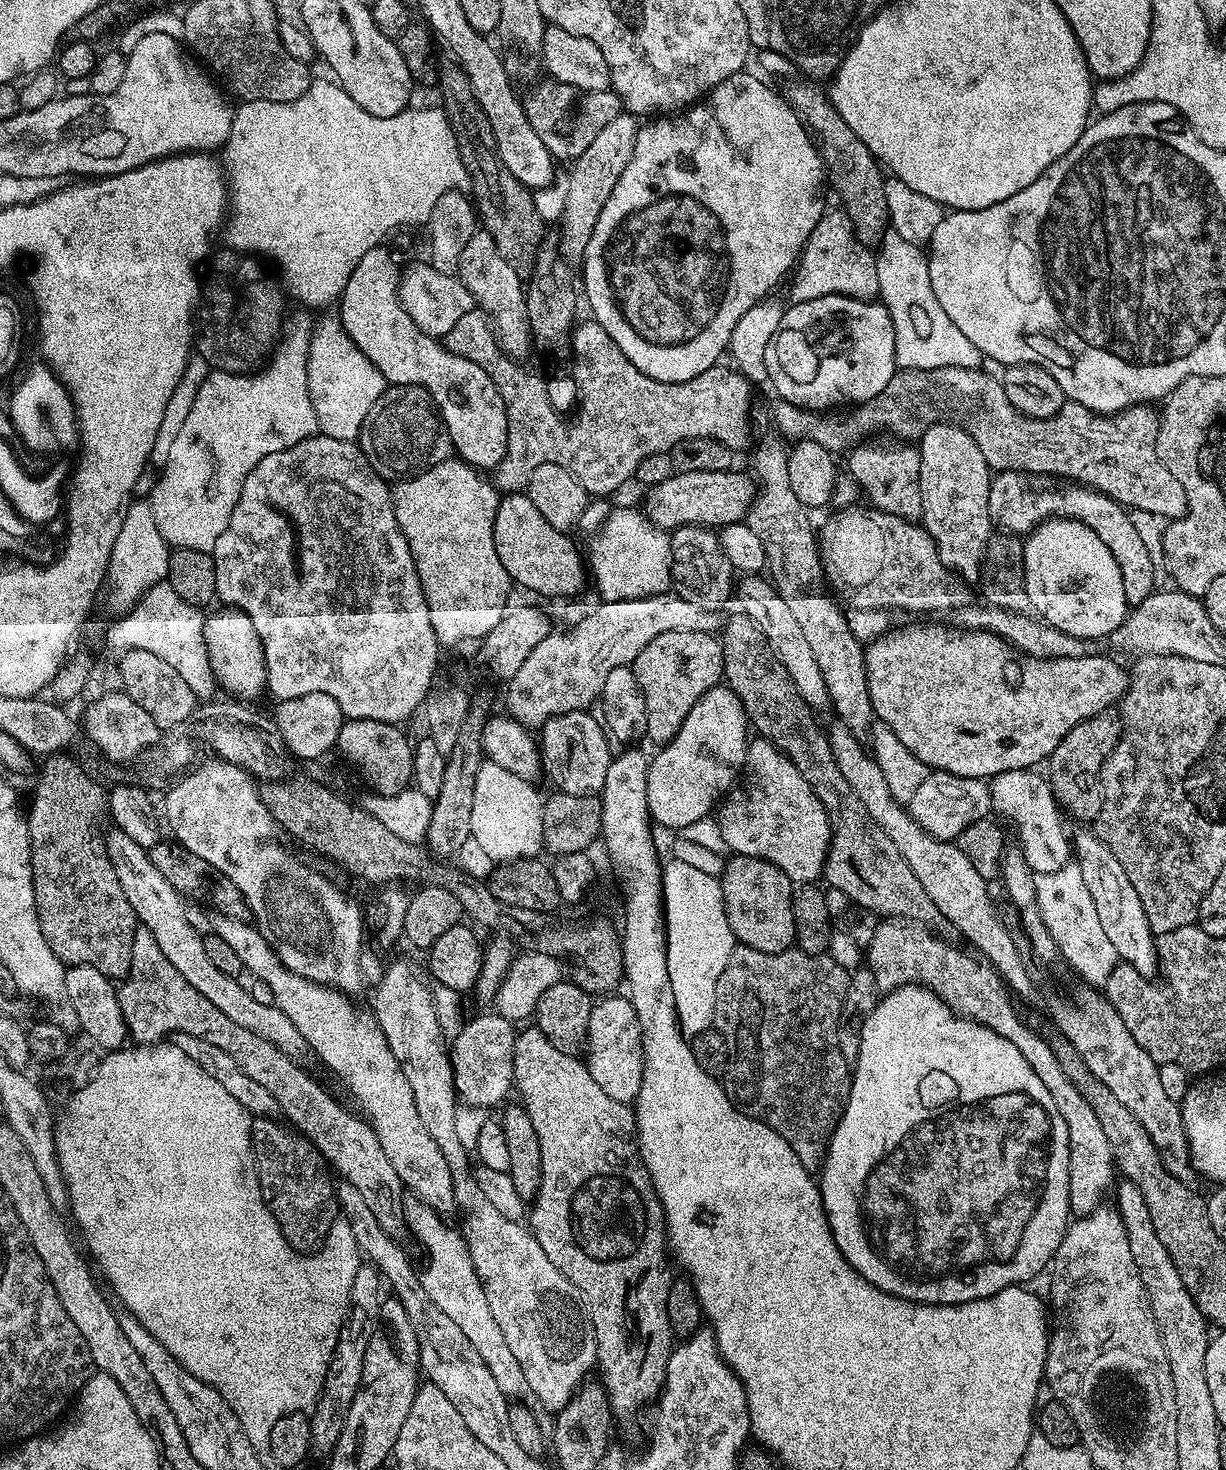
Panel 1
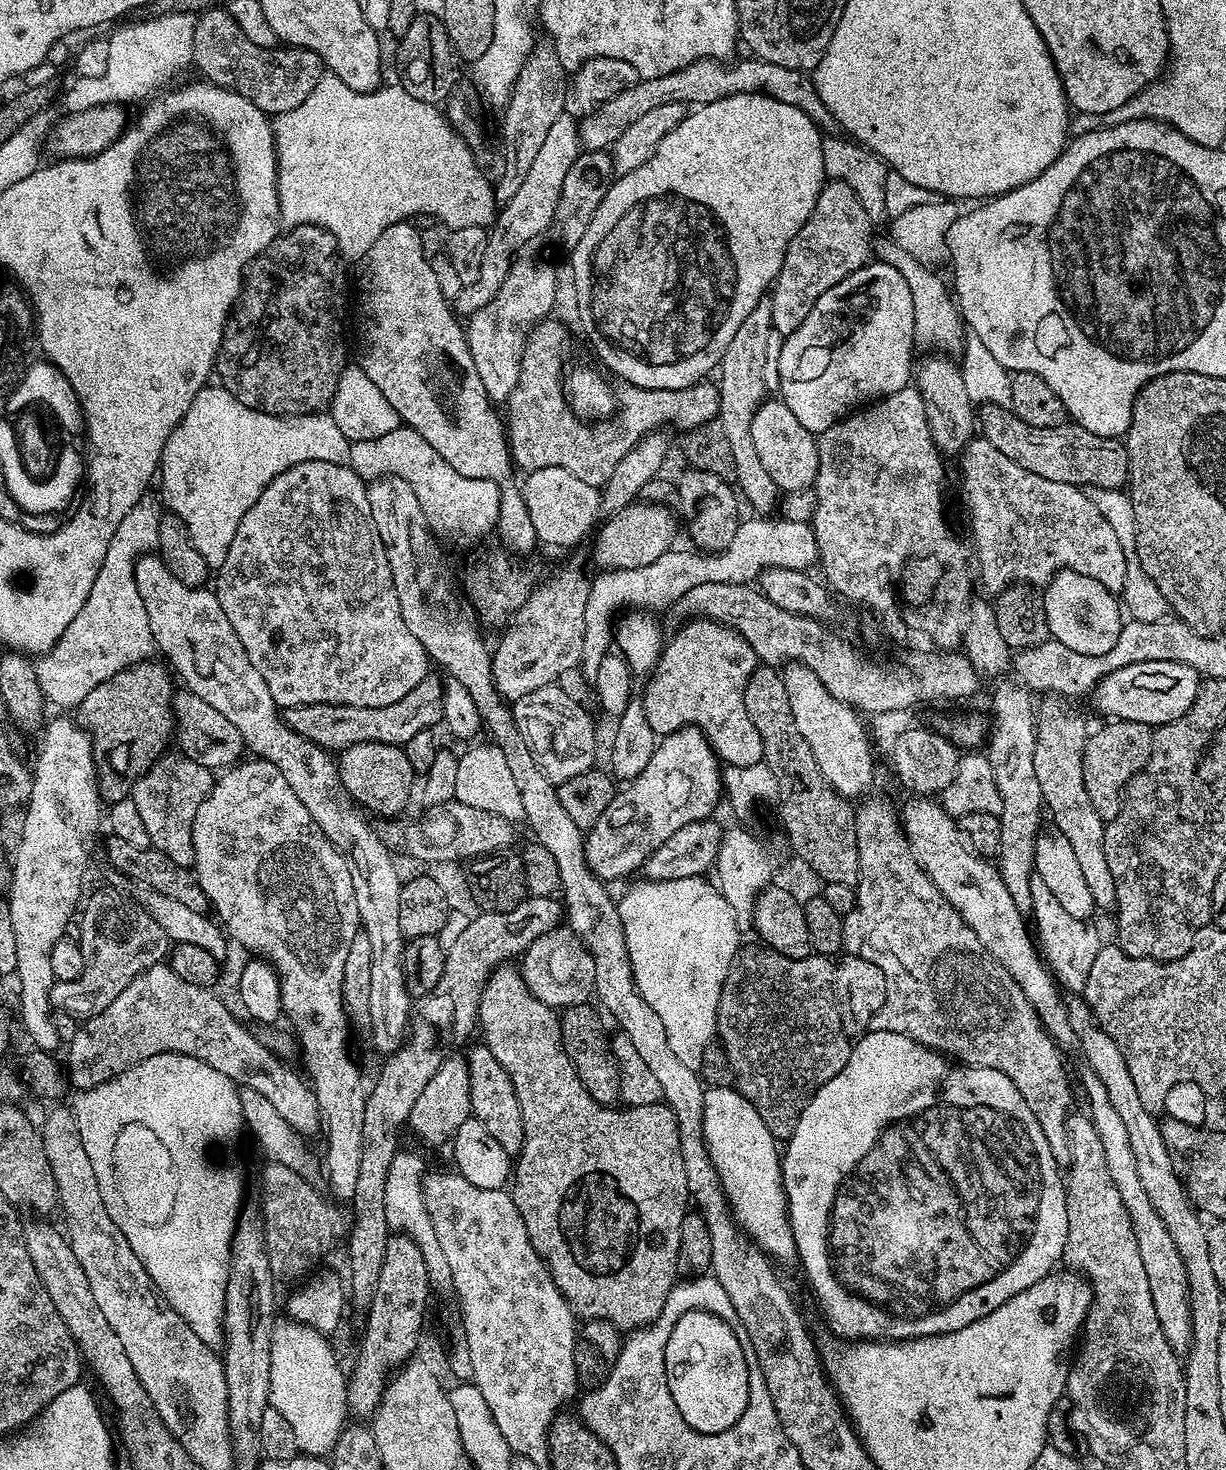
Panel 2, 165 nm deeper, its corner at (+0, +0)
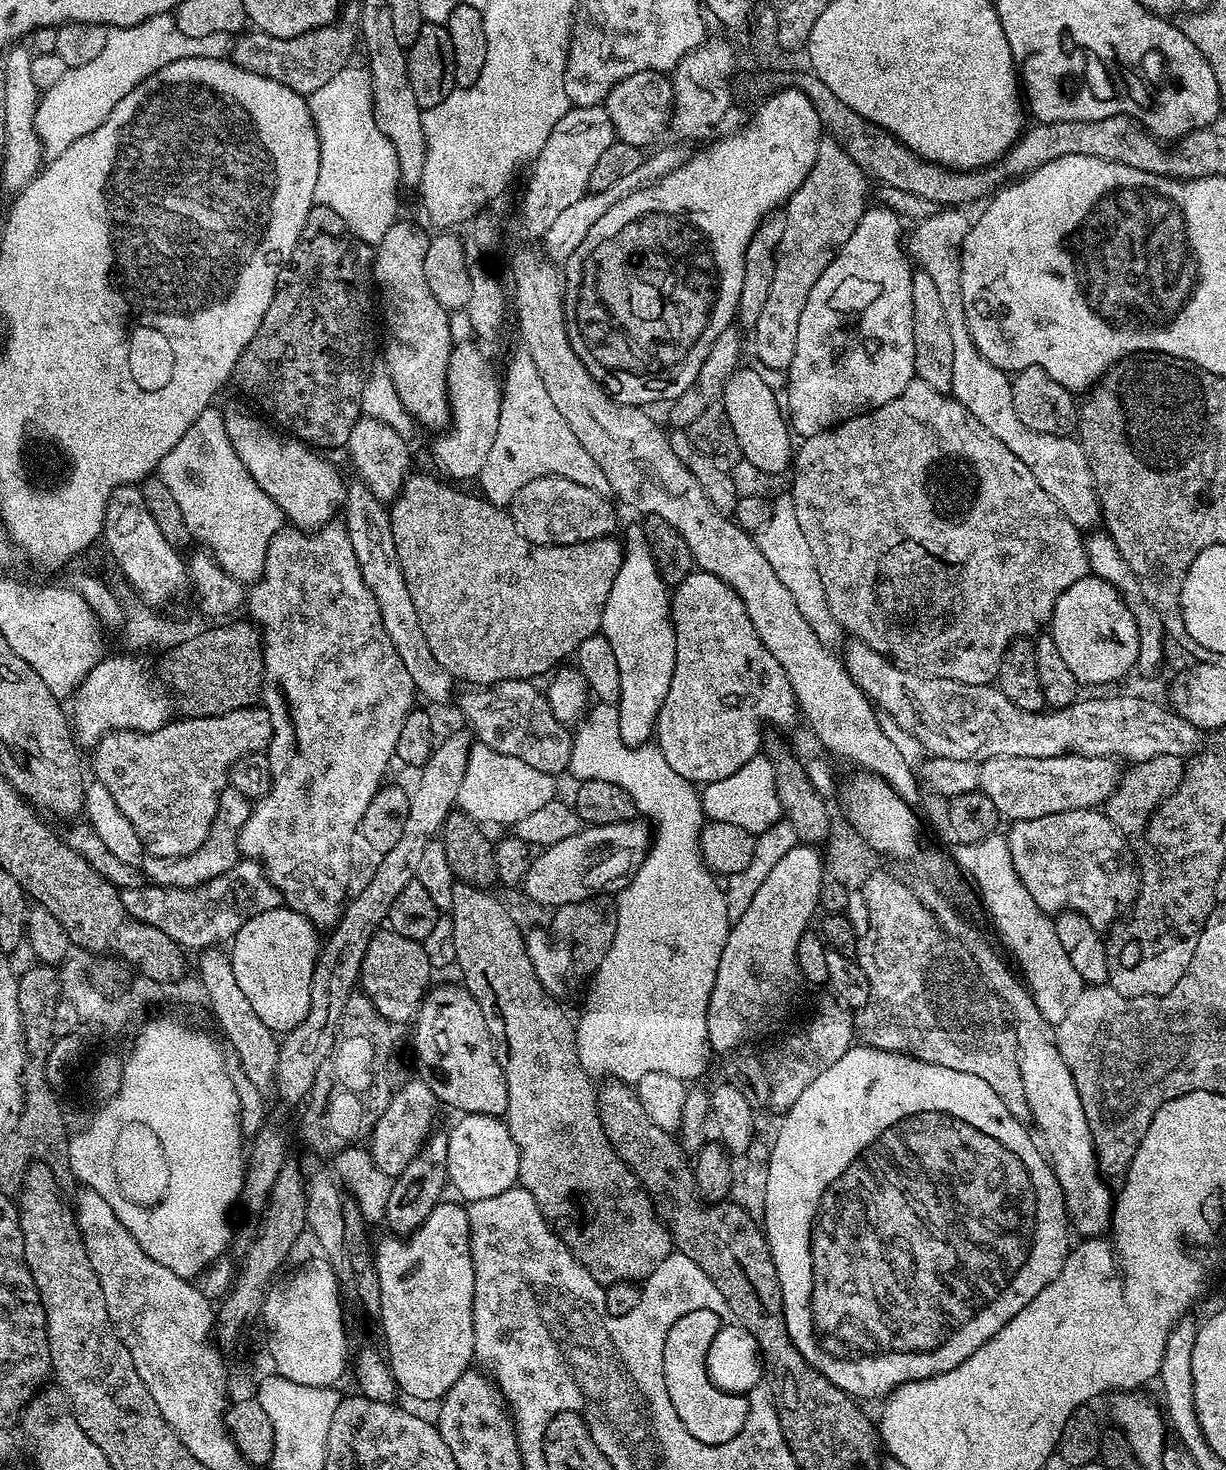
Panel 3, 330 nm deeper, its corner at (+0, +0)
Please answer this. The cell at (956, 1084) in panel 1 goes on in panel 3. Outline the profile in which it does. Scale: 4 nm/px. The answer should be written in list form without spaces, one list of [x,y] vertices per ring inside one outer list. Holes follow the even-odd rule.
[[[853,1046],[802,1090],[798,1102],[783,1113],[781,1120],[784,1121],[776,1132],[776,1141],[770,1144],[762,1231],[768,1239],[782,1294],[786,1330],[802,1358],[848,1396],[861,1401],[879,1401],[900,1384],[954,1370],[954,1366],[966,1362],[978,1346],[994,1338],[1026,1302],[1034,1302],[1038,1293],[1058,1278],[1070,1251],[1070,1221],[1062,1186],[1058,1186],[1058,1178],[1052,1173],[1041,1145],[1031,1131],[1024,1129],[1027,1128],[1025,1121],[1014,1118],[1002,1098],[998,1098],[982,1078],[974,1078],[974,1074],[962,1070],[946,1070],[946,1066],[934,1066],[900,1052]]]

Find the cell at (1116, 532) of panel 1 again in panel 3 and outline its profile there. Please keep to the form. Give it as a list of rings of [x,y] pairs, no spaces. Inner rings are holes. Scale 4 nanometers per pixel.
[[[914,378],[898,398],[851,416],[835,428],[803,437],[794,452],[791,476],[794,514],[798,514],[798,526],[802,526],[810,554],[814,554],[818,578],[822,578],[822,590],[826,590],[826,602],[836,623],[849,637],[866,642],[866,646],[878,654],[905,668],[923,672],[925,676],[950,678],[970,686],[993,683],[1002,654],[1006,654],[1012,641],[1031,637],[1040,630],[1035,628],[1043,624],[1045,627],[1051,621],[1052,607],[1060,595],[1090,572],[1086,540],[1084,536],[1080,537],[1081,529],[1060,513],[1054,498],[1034,482],[1034,474],[1030,474],[1024,463],[1018,462],[1013,452],[1003,442],[998,442],[998,438],[994,438],[994,434],[990,434],[990,430],[986,430],[986,426],[982,426],[966,406],[959,404],[955,396],[934,390],[934,386],[925,380]]]

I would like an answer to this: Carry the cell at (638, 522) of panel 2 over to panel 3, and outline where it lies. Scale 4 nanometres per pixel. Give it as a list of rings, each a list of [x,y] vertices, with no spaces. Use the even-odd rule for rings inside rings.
[[[413,471],[404,481],[402,490],[396,495],[395,500],[391,501],[389,511],[398,562],[401,563],[406,587],[410,590],[410,597],[413,598],[427,646],[430,646],[430,651],[439,665],[444,667],[456,682],[465,680],[468,686],[489,686],[502,683],[503,680],[535,681],[536,676],[547,677],[557,665],[564,662],[559,660],[564,660],[567,656],[569,659],[576,648],[582,646],[582,642],[586,642],[586,638],[597,635],[601,631],[604,603],[606,598],[610,598],[610,586],[614,586],[614,578],[618,578],[618,566],[622,566],[623,543],[615,535],[609,534],[597,540],[577,544],[535,544],[525,536],[521,536],[520,531],[516,529],[516,523],[512,520],[511,511],[494,506],[479,494],[471,496],[470,493],[460,489],[463,487],[453,486],[441,479],[439,475],[436,476],[427,476],[424,472]]]

